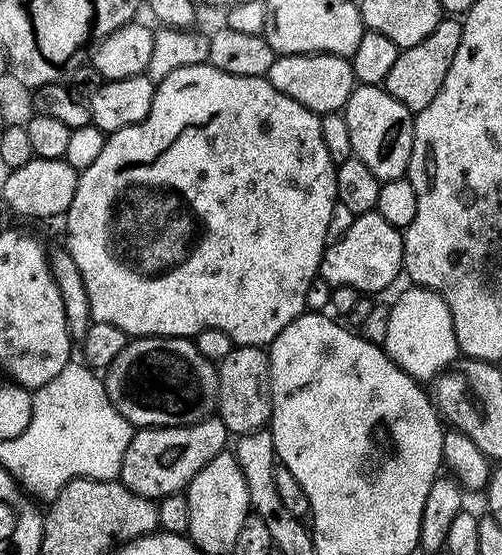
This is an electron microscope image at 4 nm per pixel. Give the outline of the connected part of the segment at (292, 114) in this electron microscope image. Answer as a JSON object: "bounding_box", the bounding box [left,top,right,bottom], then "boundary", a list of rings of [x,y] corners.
{"bounding_box":[65,64,337,347],"boundary":[[[210,64],[178,67],[156,85],[153,102],[142,121],[123,126],[106,135],[101,152],[93,164],[79,175],[79,187],[73,204],[67,209],[67,242],[65,248],[81,268],[85,292],[89,292],[91,317],[97,322],[117,324],[128,336],[140,338],[194,339],[205,328],[221,328],[235,346],[266,347],[300,314],[308,309],[307,293],[311,277],[319,273],[319,262],[328,245],[327,229],[337,211],[335,196],[336,163],[327,152],[321,132],[320,115],[277,92],[266,77],[237,76],[221,72]]]}

